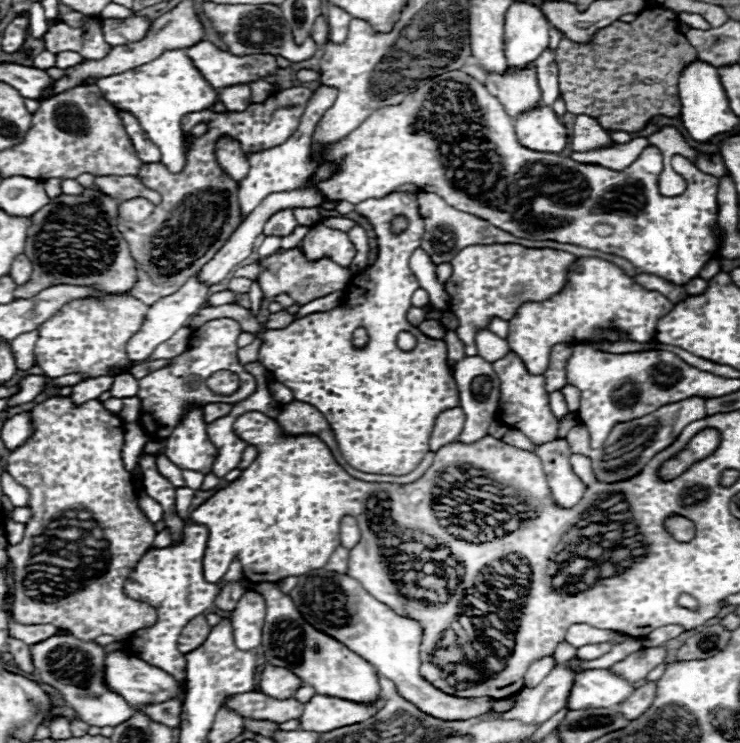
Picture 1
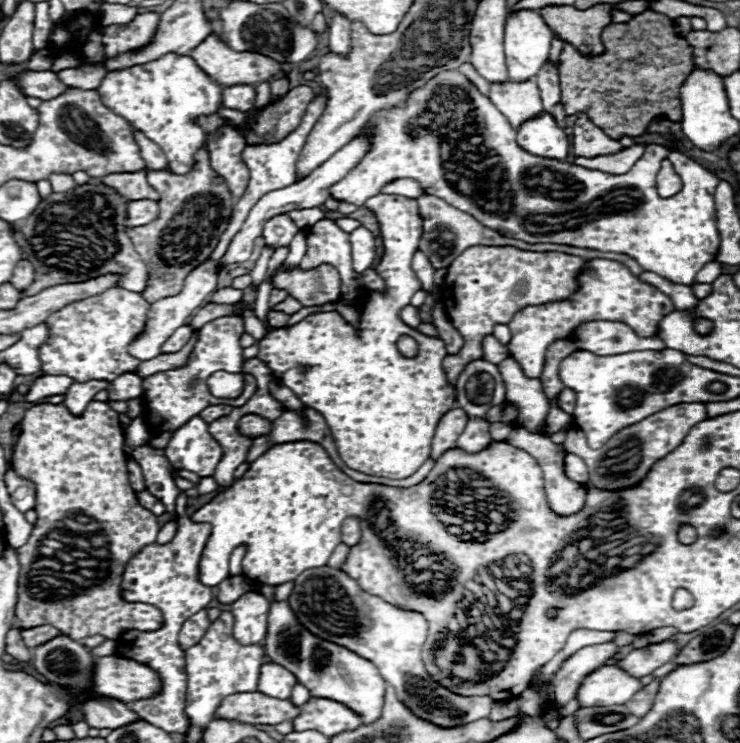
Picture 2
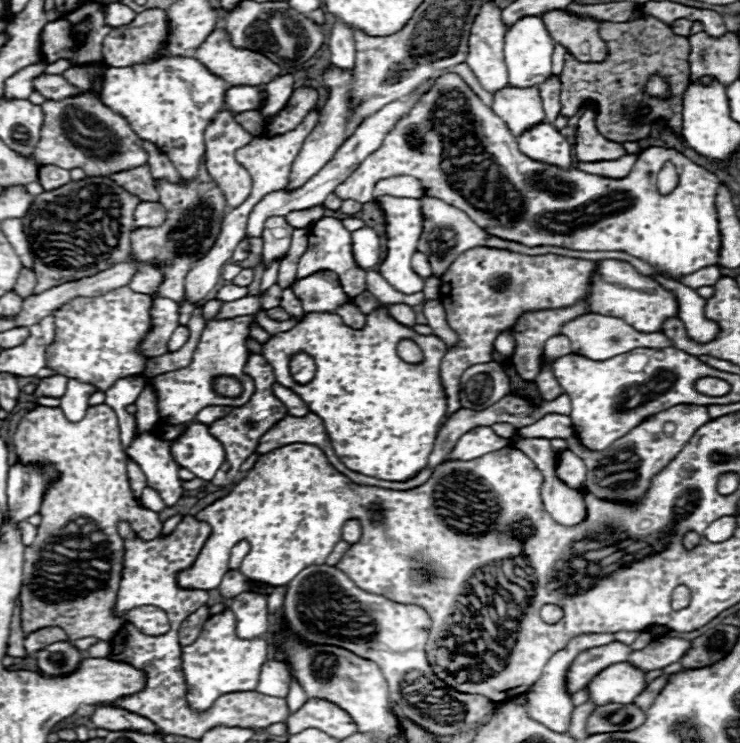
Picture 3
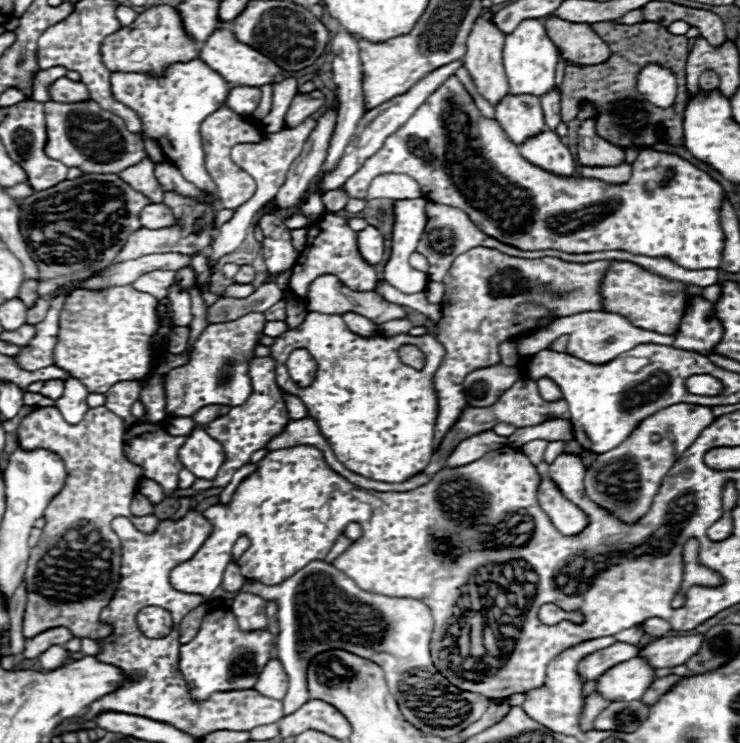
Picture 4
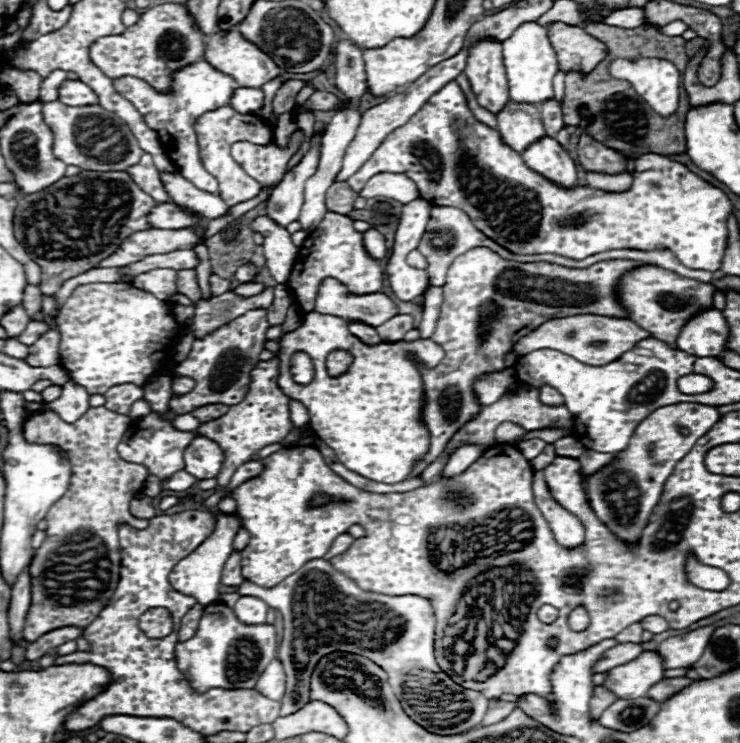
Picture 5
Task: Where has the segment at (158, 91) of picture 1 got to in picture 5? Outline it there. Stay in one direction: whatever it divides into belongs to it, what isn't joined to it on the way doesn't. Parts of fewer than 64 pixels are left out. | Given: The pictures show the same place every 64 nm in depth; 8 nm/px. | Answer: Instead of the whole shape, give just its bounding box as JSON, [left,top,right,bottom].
[114,60,238,194]

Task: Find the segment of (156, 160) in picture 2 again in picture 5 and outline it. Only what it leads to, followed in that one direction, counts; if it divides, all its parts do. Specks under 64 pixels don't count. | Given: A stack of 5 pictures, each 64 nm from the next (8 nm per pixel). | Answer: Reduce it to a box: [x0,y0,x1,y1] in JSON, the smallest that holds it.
[160,174,230,218]

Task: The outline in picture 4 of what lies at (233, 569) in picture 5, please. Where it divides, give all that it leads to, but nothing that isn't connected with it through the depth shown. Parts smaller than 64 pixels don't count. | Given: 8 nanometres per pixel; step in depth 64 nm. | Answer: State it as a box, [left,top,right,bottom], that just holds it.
[222,560,246,592]

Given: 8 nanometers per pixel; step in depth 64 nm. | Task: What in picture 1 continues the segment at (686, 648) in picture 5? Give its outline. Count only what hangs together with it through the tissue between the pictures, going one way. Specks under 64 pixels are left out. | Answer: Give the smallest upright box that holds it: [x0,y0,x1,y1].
[610,646,668,682]

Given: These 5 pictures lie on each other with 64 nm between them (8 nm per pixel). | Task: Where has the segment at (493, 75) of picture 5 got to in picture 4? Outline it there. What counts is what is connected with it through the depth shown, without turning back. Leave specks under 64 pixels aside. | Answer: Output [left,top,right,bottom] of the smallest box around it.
[464,16,508,106]

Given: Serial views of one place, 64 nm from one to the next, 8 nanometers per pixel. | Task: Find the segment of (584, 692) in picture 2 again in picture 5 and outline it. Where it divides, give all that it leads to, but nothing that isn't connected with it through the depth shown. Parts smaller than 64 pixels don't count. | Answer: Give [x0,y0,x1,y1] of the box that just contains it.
[604,650,664,698]

